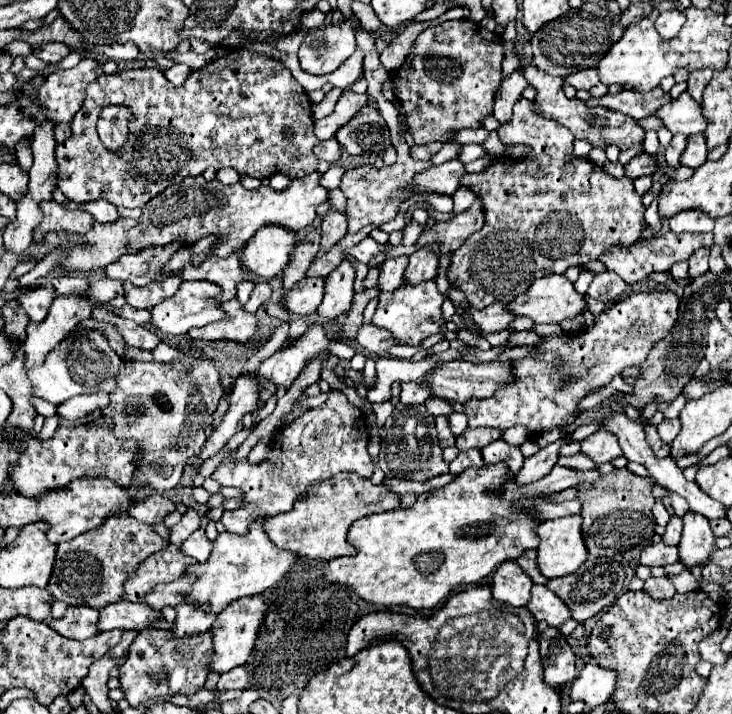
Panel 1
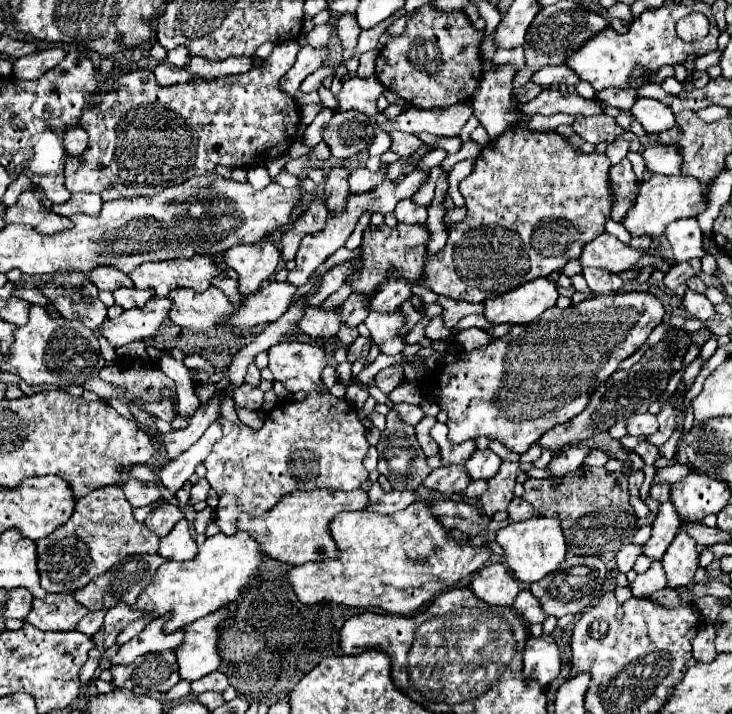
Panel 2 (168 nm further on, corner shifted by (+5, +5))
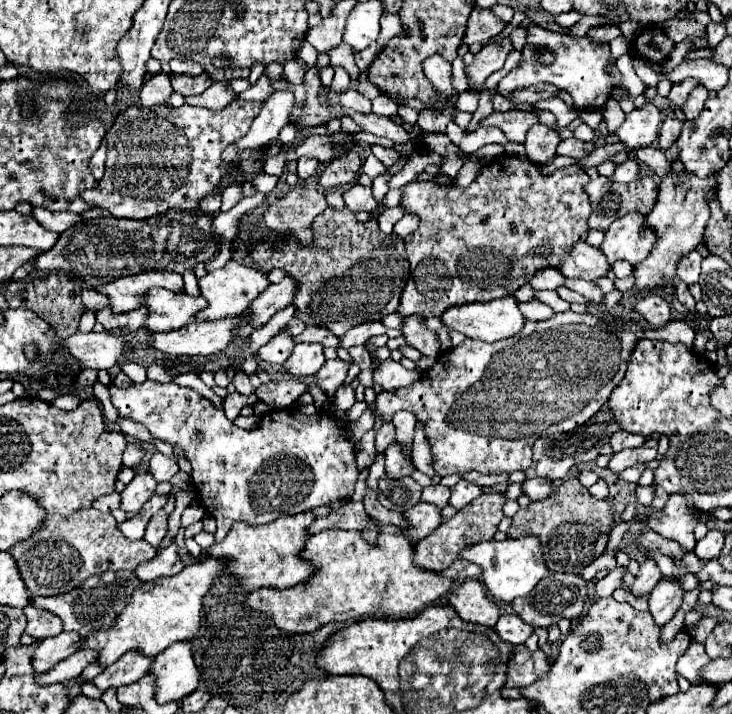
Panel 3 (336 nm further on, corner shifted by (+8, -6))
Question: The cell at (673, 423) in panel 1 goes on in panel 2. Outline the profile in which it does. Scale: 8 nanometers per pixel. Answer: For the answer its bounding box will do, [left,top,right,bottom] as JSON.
[627,412,659,436]

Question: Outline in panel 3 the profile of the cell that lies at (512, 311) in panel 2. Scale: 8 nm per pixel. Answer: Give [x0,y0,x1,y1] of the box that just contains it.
[440,295,524,343]

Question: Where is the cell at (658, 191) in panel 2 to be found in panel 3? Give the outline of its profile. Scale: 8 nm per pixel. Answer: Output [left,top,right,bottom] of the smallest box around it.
[600,213,654,265]

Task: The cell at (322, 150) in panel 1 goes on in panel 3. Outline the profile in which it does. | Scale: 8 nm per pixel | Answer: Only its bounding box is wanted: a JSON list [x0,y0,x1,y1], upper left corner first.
[296,157,318,179]

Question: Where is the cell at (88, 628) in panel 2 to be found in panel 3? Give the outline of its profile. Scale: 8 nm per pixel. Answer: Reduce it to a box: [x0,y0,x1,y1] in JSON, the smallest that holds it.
[32,631,80,675]

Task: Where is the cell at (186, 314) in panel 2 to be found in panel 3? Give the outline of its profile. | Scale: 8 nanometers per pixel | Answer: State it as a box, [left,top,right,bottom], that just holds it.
[142,287,204,333]

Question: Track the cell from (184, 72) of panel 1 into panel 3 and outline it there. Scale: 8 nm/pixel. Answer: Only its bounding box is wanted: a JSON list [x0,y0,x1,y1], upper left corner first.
[140,73,172,107]

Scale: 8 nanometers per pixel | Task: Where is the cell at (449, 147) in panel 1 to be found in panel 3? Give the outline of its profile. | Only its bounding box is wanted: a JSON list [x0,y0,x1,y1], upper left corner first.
[344,185,378,213]

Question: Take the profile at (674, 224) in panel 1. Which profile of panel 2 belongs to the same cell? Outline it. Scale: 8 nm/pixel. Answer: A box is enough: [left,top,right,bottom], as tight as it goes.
[665,218,705,262]

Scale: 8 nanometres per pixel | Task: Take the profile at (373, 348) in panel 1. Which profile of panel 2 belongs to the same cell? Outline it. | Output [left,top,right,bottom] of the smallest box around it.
[349,336,371,362]

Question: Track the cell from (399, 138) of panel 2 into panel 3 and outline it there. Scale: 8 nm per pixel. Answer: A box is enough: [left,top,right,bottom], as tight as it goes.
[370,145,398,167]

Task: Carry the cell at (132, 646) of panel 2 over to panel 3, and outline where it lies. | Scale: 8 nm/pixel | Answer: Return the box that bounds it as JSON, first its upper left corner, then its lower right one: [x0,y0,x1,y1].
[94,651,152,693]

